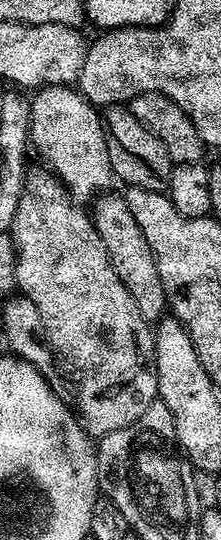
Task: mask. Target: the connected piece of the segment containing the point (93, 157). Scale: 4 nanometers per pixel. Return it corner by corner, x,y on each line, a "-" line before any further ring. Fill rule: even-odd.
50,84
31,97
30,144
49,172
68,190
69,196
95,197
114,184
101,113
75,87

